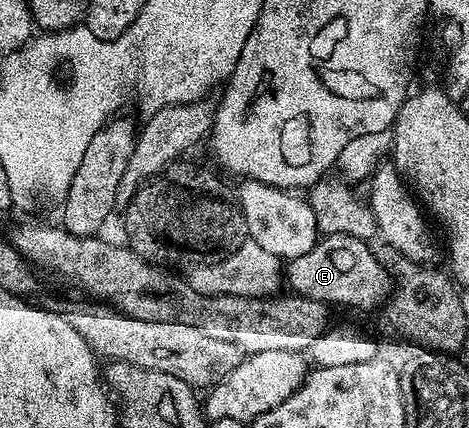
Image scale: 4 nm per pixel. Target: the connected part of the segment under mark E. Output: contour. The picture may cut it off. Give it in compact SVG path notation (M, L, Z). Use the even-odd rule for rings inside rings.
M330 233L322 236L317 245L301 255L299 258L290 260L287 265L287 285L290 285L292 292L299 297L324 301L330 307L346 305L349 309L377 309L388 302L395 289L395 281L385 270L385 265L373 254L373 249L368 240L360 237L352 237L346 233Z

